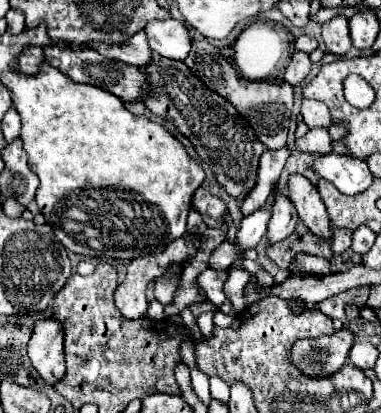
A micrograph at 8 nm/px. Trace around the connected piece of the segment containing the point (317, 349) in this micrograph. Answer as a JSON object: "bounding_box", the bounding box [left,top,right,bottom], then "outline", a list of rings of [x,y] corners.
{"bounding_box":[291,328,355,376],"outline":[[[341,328],[331,336],[299,340],[291,348],[291,362],[309,376],[333,374],[347,362],[353,342],[355,334],[347,328]]]}

